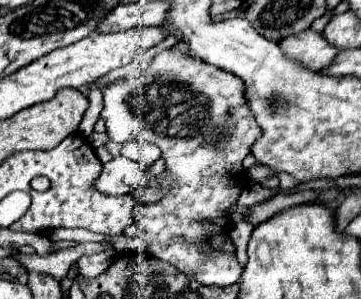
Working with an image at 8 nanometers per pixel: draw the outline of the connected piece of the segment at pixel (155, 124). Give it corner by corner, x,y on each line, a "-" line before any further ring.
172,47
172,49
166,49
166,51
160,51
158,55
154,55
154,59
150,61
150,65
136,77
124,77
124,79
118,79
110,85
106,85
102,89
102,95
104,95
104,103
106,103
106,115
102,115
106,119
106,133
112,141
116,143
126,143
126,141
132,141
132,139
142,139
142,141
148,141
148,143
154,143
162,149
162,159
166,161
166,167
170,171
170,177
166,177
162,181
162,185
170,185
170,189
174,189
174,193
170,193
170,197
164,197
162,201
154,203
154,205
140,205
138,211
134,211
134,219
136,219
136,225
138,225
138,235
146,241
146,243
170,243
174,237
184,237
186,241
190,243
200,243
202,249
208,249
210,247
210,235
214,233
224,233
224,229
230,225
228,217
226,221
218,221
220,217
224,217
228,213
228,209
238,201
238,195
242,193
242,189
246,187
246,173
242,169
242,161
244,157
250,153
250,145
256,141
256,137
260,137
260,129
250,113
250,123
248,123
248,107
246,107
246,101
244,101
244,85
242,85
242,79
226,73
226,71
220,71
216,67
212,67
210,63
204,63
200,61
198,57
190,57
190,55
184,55
180,49

